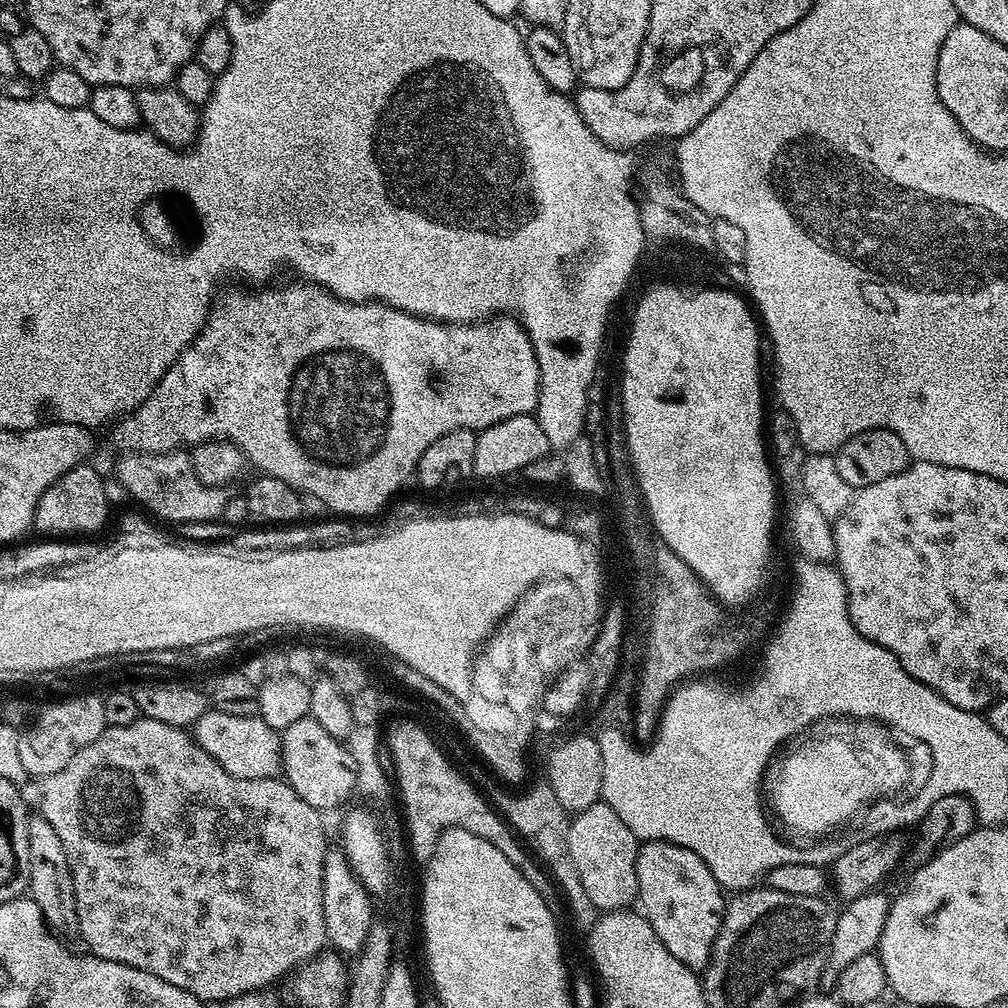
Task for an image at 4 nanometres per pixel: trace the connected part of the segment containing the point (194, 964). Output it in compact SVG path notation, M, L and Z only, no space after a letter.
M143 718L130 722L130 726L107 727L90 746L78 750L58 774L29 779L23 785L22 795L29 809L46 818L46 822L54 826L54 834L62 838L74 878L76 928L91 955L158 974L162 982L170 982L170 986L178 986L205 1002L223 1002L267 989L264 988L267 984L274 983L288 971L289 975L325 947L328 935L326 918L322 918L322 878L330 841L324 837L324 820L320 817L323 815L310 806L310 802L298 798L283 778L238 778L222 770L222 766L198 746L191 731Z

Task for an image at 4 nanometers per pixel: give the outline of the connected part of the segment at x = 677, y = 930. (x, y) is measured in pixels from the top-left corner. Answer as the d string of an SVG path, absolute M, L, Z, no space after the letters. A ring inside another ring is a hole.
M646 840L636 853L638 874L638 897L642 915L650 922L654 934L687 968L702 970L712 958L714 938L722 926L725 889L710 874L710 866L694 854L677 844L665 840Z

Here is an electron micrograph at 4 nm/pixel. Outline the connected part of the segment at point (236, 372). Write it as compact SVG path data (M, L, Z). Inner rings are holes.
M299 282L300 284L288 284L285 288L268 288L272 286L264 286L261 292L228 292L224 297L221 295L219 299L213 303L209 313L208 322L204 328L194 337L188 349L178 357L170 366L170 370L166 370L166 374L160 379L157 384L150 390L150 394L144 399L143 404L139 404L135 410L127 413L115 425L116 432L120 435L120 444L124 450L128 452L174 452L183 449L185 446L195 446L204 444L207 440L226 440L229 444L236 445L241 452L244 453L244 459L249 465L252 464L257 469L257 473L273 476L274 478L282 478L282 482L286 482L289 486L296 489L299 493L314 494L315 497L322 498L328 507L329 513L339 514L344 518L360 518L356 516L372 516L400 487L416 471L416 463L422 458L422 454L426 454L426 446L430 446L433 442L438 442L438 438L442 438L446 434L450 434L459 428L471 428L473 430L483 430L494 426L498 422L502 422L506 418L514 418L515 416L526 416L536 411L536 403L538 402L538 394L540 393L540 371L538 370L538 358L534 346L528 337L528 331L520 324L519 319L507 314L497 314L491 318L485 318L479 322L470 324L446 324L439 320L430 320L423 316L415 316L409 312L403 312L397 308L392 308L388 304L379 302L353 302L350 300L339 300L337 296L327 292L325 288L311 282Z

